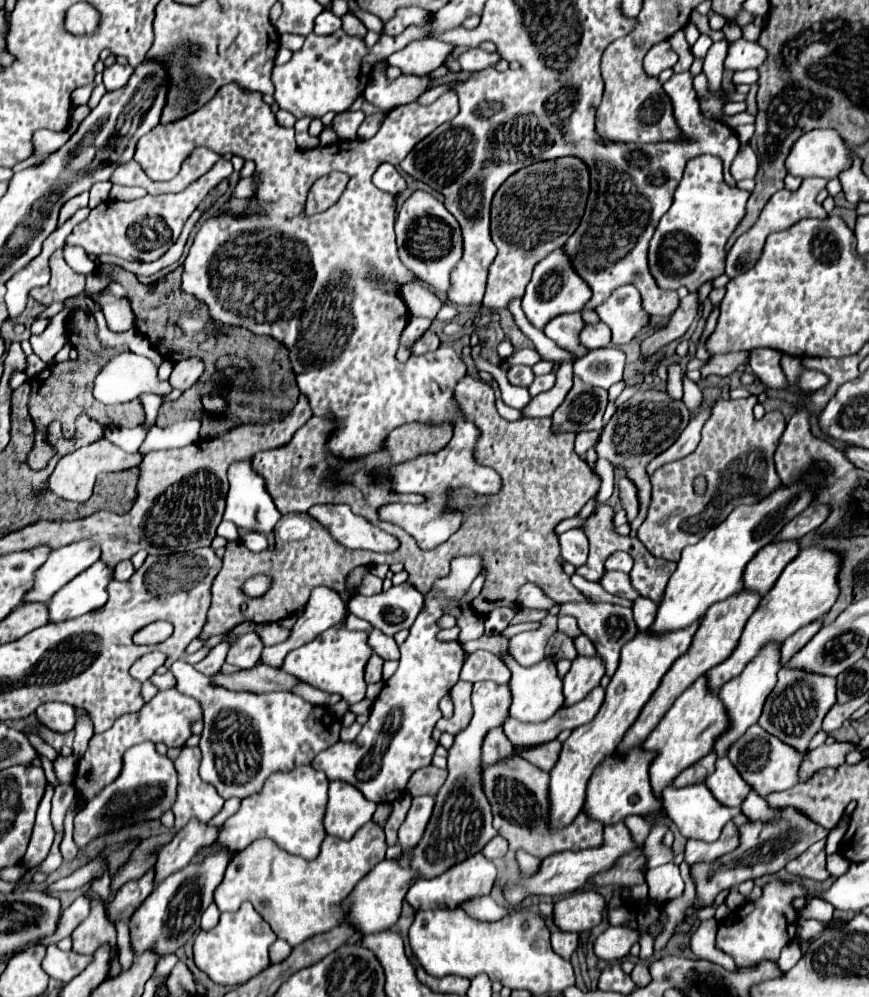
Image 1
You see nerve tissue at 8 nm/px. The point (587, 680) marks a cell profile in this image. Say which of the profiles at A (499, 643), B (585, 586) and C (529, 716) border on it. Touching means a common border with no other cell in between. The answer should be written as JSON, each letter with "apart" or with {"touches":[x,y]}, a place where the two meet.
{"A":"apart","B":"apart","C":{"touches":[562,692]}}

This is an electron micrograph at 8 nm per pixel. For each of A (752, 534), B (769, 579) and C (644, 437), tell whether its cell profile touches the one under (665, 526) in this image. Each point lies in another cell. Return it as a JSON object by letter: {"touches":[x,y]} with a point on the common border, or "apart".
{"A":{"touches":[726,518]},"B":"apart","C":{"touches":[642,522]}}

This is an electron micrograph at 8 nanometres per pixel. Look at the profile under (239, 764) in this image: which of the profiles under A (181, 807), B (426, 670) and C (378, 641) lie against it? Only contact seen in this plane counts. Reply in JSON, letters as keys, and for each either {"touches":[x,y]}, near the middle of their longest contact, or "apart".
{"A":{"touches":[204,779]},"B":{"touches":[323,750]},"C":"apart"}

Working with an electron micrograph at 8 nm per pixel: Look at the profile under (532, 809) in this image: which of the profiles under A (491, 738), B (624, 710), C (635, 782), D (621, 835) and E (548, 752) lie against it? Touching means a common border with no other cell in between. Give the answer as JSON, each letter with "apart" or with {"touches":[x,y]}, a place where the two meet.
{"A":{"touches":[499,760]},"B":{"touches":[548,807]},"C":{"touches":[592,818]},"D":{"touches":[578,849]},"E":{"touches":[531,762]}}

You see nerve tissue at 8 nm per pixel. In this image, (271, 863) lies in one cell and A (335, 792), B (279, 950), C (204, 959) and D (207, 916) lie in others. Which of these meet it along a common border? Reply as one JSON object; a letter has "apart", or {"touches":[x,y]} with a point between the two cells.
{"A":{"touches":[352,837]},"B":{"touches":[285,941]},"C":{"touches":[256,912]},"D":{"touches":[217,906]}}

